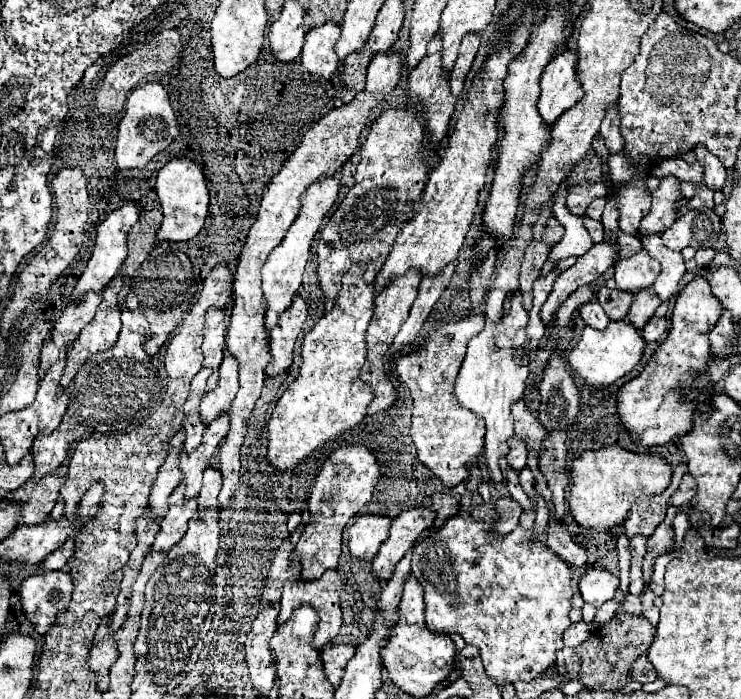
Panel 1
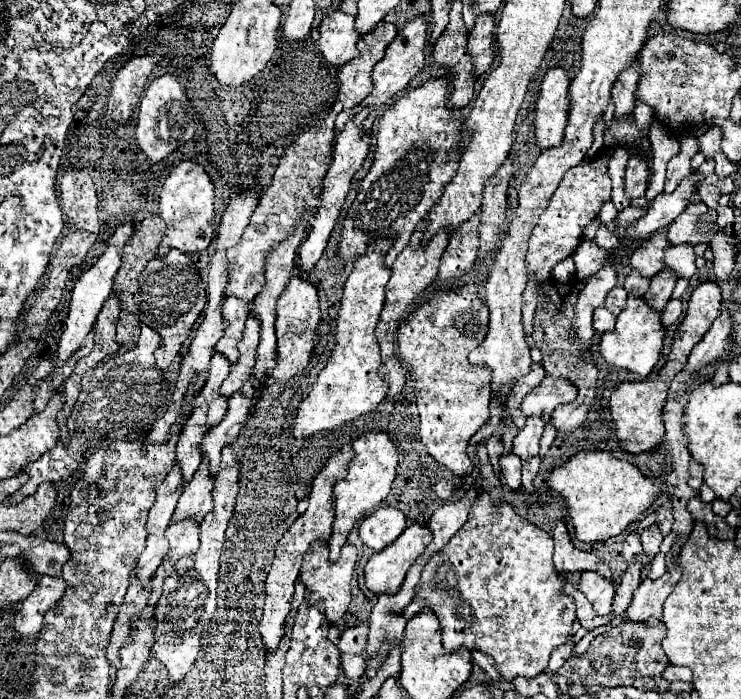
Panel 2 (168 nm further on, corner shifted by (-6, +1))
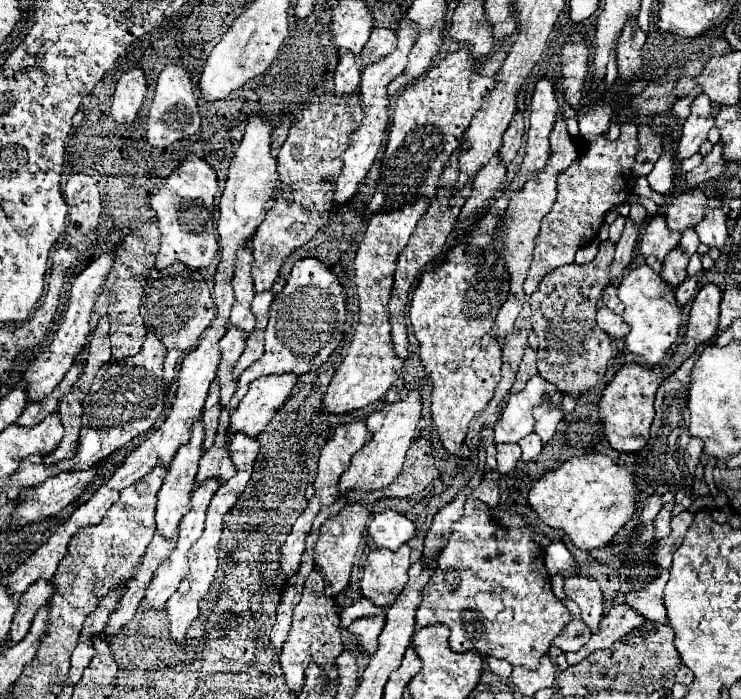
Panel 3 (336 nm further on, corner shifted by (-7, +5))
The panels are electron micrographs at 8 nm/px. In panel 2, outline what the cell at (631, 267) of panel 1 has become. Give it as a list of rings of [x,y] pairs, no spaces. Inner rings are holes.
[[[663,232],[649,236],[645,242],[641,242],[637,246],[633,256],[629,258],[631,268],[641,270],[643,276],[649,276],[649,278],[655,276],[659,270],[665,268],[663,252],[665,252],[667,246],[669,246],[669,240],[667,240],[667,236]]]

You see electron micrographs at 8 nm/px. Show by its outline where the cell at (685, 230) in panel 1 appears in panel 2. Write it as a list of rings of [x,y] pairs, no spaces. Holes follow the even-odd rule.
[[[691,202],[681,216],[677,216],[667,228],[671,244],[709,244],[719,226],[715,222],[717,212],[703,202]]]

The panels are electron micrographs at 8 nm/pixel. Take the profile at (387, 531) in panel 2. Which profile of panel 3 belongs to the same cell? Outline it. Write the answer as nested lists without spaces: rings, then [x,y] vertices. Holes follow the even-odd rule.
[[[394,510],[374,514],[368,524],[368,534],[372,542],[388,550],[398,550],[404,542],[408,542],[414,536],[414,532],[416,528],[412,520]]]

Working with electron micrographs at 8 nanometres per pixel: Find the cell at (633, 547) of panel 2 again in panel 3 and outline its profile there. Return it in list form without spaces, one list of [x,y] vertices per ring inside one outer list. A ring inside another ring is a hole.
[[[656,494],[656,496],[650,496],[650,498],[644,502],[644,508],[642,508],[642,512],[640,512],[640,522],[638,522],[638,524],[648,524],[648,522],[652,522],[660,508],[662,508],[660,496],[658,496],[658,494]]]

